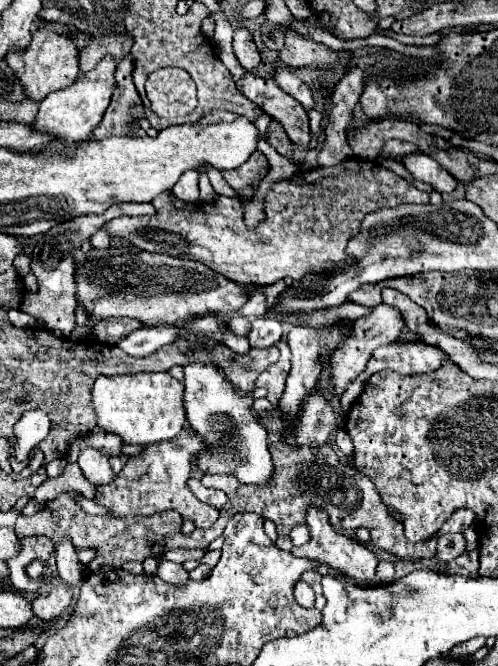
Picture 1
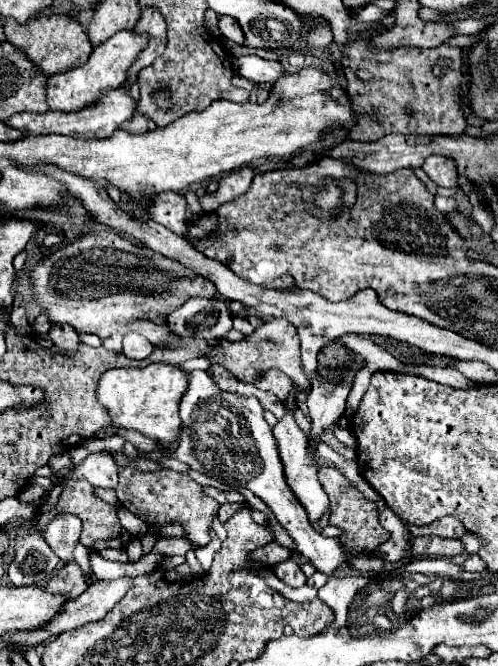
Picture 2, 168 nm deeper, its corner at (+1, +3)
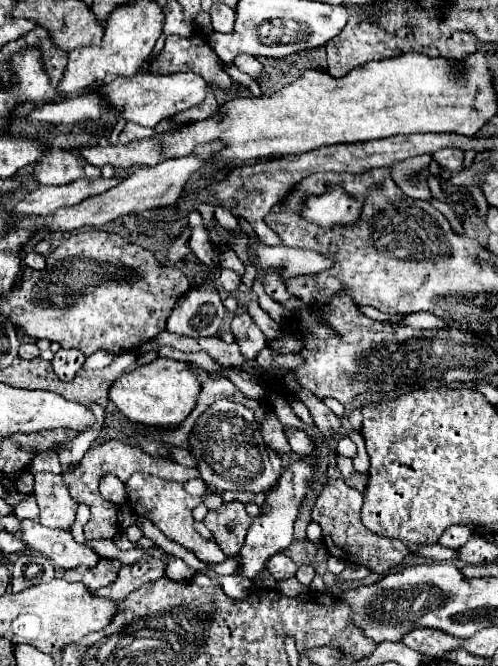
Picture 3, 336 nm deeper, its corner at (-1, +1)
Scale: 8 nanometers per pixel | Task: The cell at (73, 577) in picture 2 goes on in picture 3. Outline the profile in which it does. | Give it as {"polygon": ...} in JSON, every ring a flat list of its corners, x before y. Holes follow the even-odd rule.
{"polygon":[[101,559,101,563,97,563,97,567,75,567,75,569,65,571,63,577,67,581,81,581,91,591,97,591,101,587,111,585,117,579,117,573,121,567,123,567,123,563,119,559]]}

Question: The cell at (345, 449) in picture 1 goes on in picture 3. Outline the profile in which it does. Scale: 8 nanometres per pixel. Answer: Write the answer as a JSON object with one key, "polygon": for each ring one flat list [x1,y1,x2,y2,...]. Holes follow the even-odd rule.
{"polygon":[[345,435,345,437,341,437,339,439,339,443,337,443,337,453,339,455,343,455,343,457,355,457,357,455,357,449,355,449,355,443]]}

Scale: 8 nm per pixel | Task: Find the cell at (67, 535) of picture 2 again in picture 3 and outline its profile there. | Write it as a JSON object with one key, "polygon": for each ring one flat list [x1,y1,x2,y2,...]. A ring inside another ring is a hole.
{"polygon":[[35,473,35,491,39,505,39,523,51,529,69,531,75,521,77,503,69,495,61,475,53,473]]}

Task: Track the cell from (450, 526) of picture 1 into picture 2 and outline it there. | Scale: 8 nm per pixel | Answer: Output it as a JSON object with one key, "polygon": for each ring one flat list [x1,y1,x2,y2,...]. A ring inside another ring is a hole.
{"polygon":[[445,515,439,521,425,525,425,527,411,526,405,521,403,523,409,528,412,535,437,535,437,537,443,537,443,539,447,539,447,537,449,539,461,539,463,533,465,533,463,523,457,517,451,517,451,515]]}

